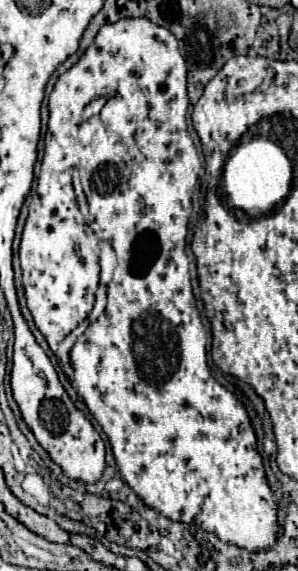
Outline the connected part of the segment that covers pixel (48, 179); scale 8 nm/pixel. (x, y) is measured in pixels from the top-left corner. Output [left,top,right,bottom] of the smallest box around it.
[19,18,281,552]

